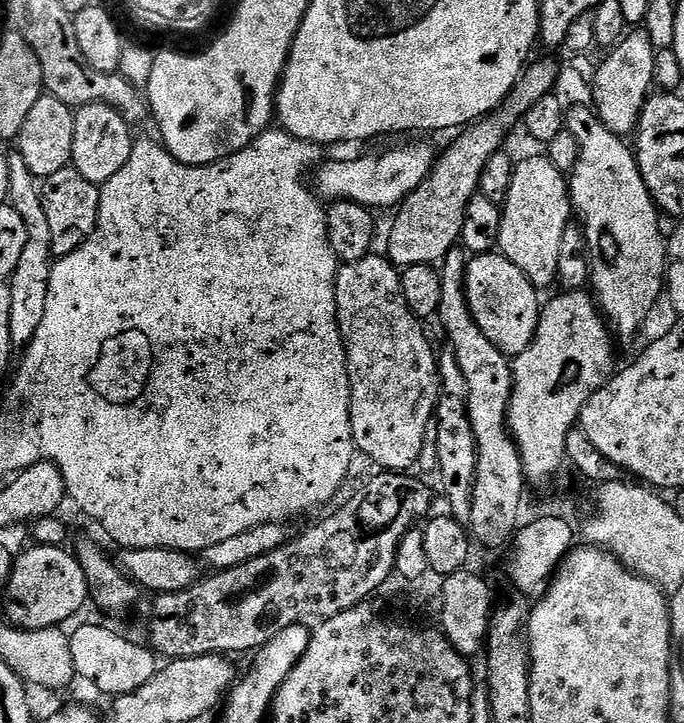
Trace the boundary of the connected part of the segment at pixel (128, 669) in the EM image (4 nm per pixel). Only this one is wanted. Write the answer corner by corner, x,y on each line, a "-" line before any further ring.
84,624
71,631
69,640
77,677
84,678
110,698
138,690
158,670
157,657
149,647
142,647
106,626

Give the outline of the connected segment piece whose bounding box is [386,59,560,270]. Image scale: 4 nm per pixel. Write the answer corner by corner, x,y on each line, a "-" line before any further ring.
536,60
525,67
524,75
518,78
518,82
510,90
510,94
505,98
503,104
496,111
475,124
469,124
459,133
460,136
445,152
441,151
436,157
436,163
432,165
427,178
412,191
404,203
395,209
396,217
392,220
392,229
388,232
388,252
387,259
396,265
397,269
403,270
410,266
422,266
423,264
439,265
443,261
446,253
451,248
457,247
462,230
462,222
466,218
466,206
472,196
480,191
480,178
482,169
486,162
494,153
501,151
505,147
504,139
512,132
512,127
519,125
523,121
524,115
534,106
534,102
542,102
542,98
553,95
555,83
558,82
560,64
555,60

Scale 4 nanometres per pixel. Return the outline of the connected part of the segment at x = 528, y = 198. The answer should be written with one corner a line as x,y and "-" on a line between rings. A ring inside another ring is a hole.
547,155
528,156
517,163
510,190
502,201
502,230
498,251
538,290
553,287
558,274
558,249
562,234
573,223
572,197
568,194
568,180
559,172

